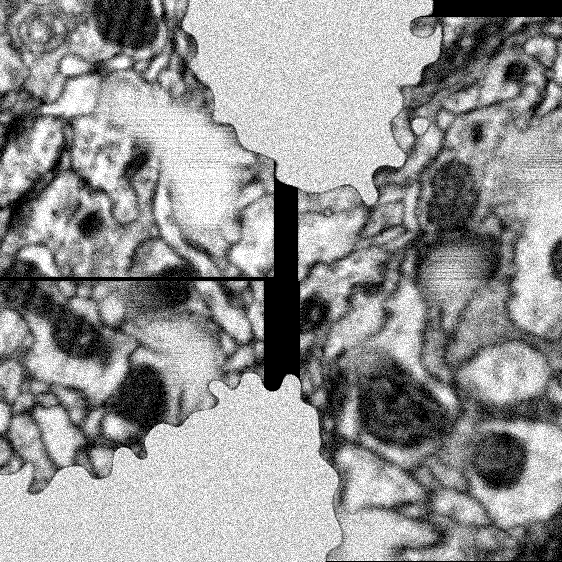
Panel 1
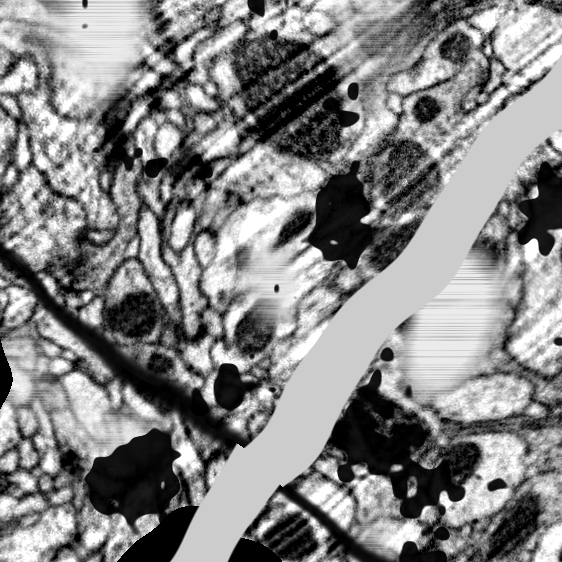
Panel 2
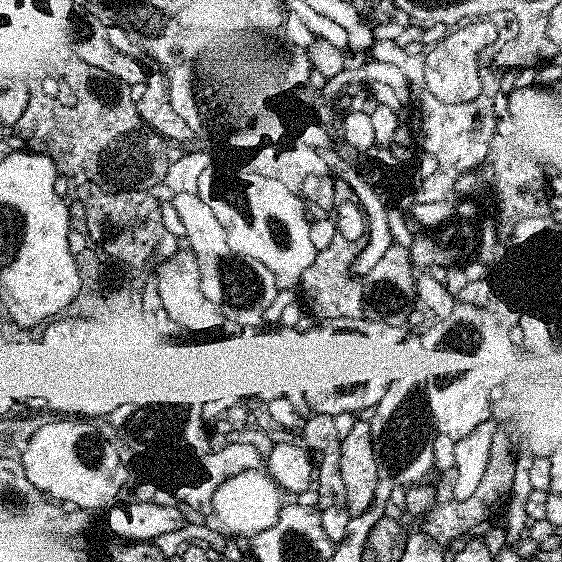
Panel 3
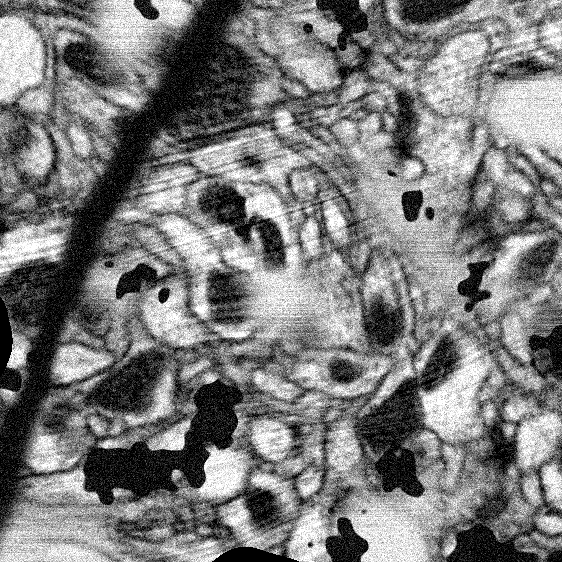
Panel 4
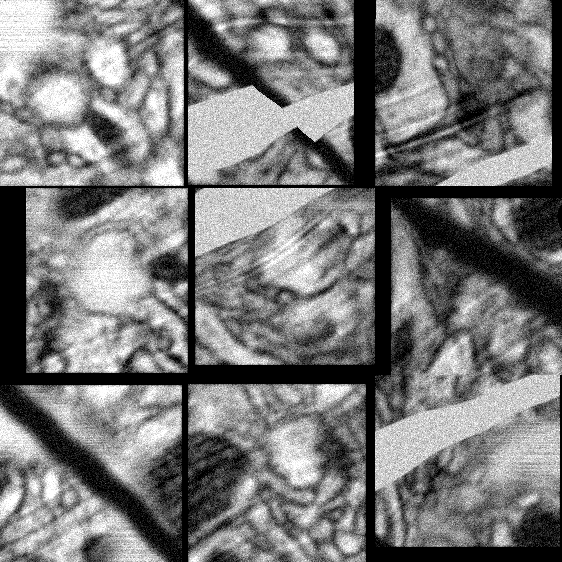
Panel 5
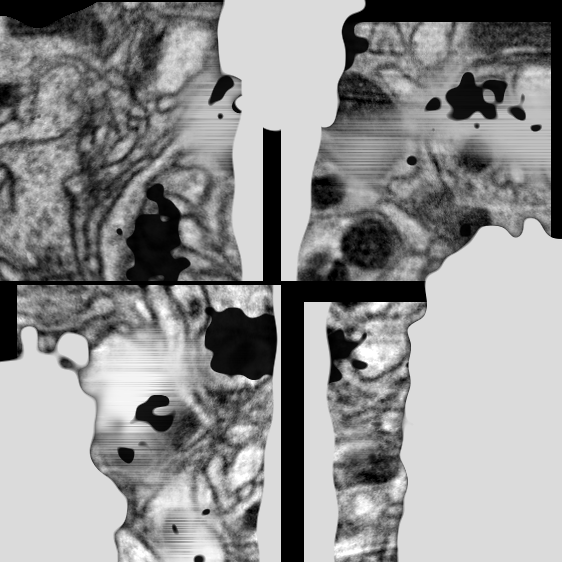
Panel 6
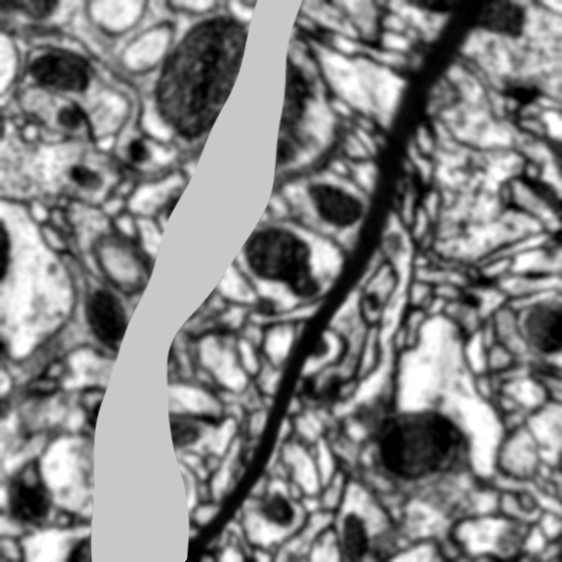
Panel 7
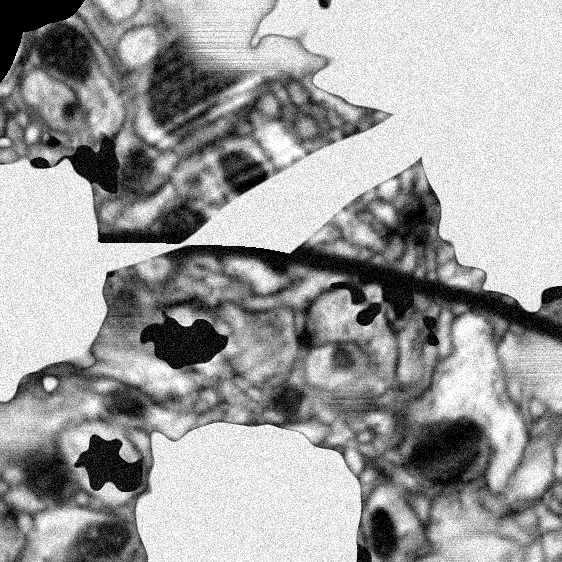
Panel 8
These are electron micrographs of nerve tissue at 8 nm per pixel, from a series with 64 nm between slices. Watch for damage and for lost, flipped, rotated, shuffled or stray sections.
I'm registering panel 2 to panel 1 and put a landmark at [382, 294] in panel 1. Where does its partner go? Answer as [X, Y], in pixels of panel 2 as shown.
[317, 310]

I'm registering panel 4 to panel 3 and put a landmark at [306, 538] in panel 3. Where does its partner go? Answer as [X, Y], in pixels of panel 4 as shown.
[276, 501]

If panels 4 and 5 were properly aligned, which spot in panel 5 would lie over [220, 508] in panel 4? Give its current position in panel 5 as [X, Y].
[68, 134]

